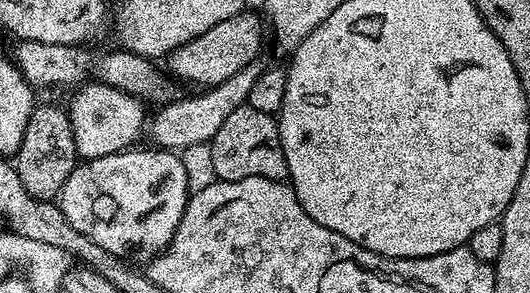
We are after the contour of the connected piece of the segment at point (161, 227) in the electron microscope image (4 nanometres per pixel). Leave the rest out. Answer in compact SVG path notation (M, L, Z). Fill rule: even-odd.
M130 147L121 153L82 160L73 168L71 175L67 175L67 183L63 183L59 198L67 223L71 223L79 235L87 235L87 239L99 243L103 251L122 259L132 259L133 256L152 259L162 253L171 243L191 196L187 171L176 152L160 147L141 148Z

